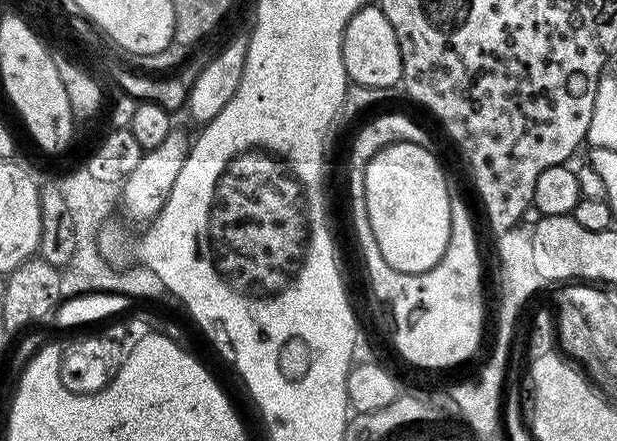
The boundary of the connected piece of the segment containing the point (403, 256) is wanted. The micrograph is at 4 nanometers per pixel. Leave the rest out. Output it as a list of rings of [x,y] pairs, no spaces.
[[[399,141],[389,143],[380,148],[365,167],[365,197],[366,210],[370,219],[370,227],[373,228],[376,242],[378,243],[378,251],[382,251],[382,259],[386,259],[386,263],[390,263],[390,267],[394,267],[403,273],[425,273],[430,271],[430,267],[434,267],[439,261],[444,259],[444,253],[448,249],[450,243],[450,235],[452,234],[452,210],[454,202],[448,194],[448,189],[444,186],[444,169],[440,166],[440,161],[432,153],[427,153],[427,148],[423,144],[414,142]]]

